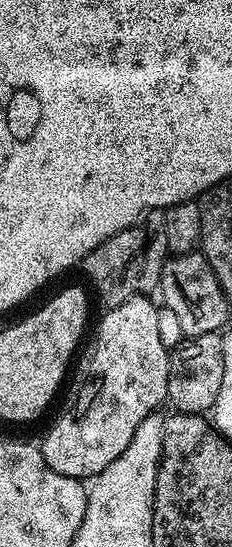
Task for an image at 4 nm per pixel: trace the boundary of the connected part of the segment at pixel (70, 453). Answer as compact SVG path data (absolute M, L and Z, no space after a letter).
M147 295L130 297L125 303L110 306L107 314L100 319L95 329L95 350L91 353L91 374L80 387L75 406L68 413L61 414L41 440L43 458L49 467L53 467L53 471L80 479L97 476L105 471L105 467L109 467L109 463L113 463L113 459L117 459L117 455L121 455L121 451L125 451L125 447L129 447L129 439L133 439L144 419L156 412L159 404L167 401L169 345L157 332L160 306L154 305L151 299Z

